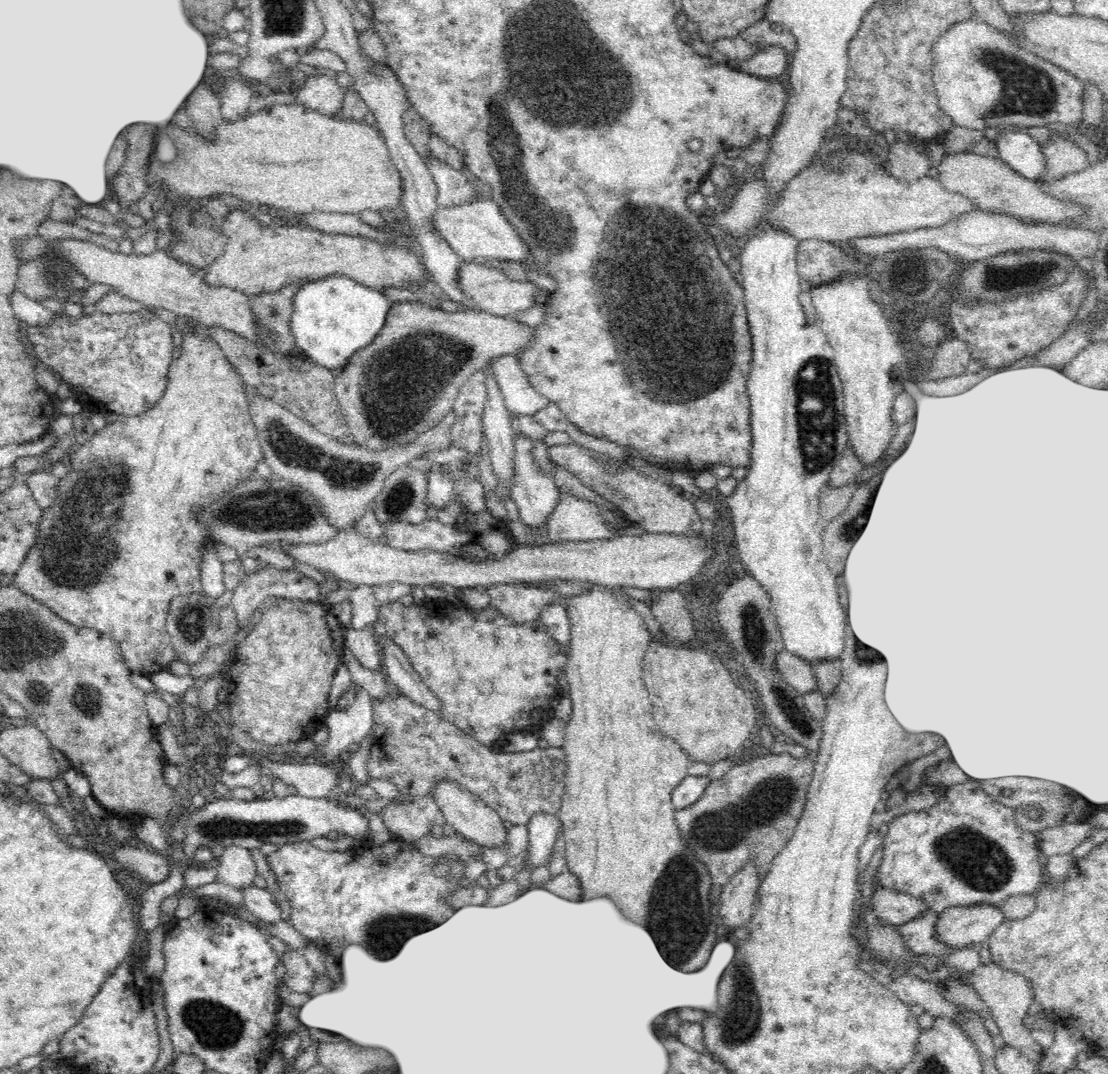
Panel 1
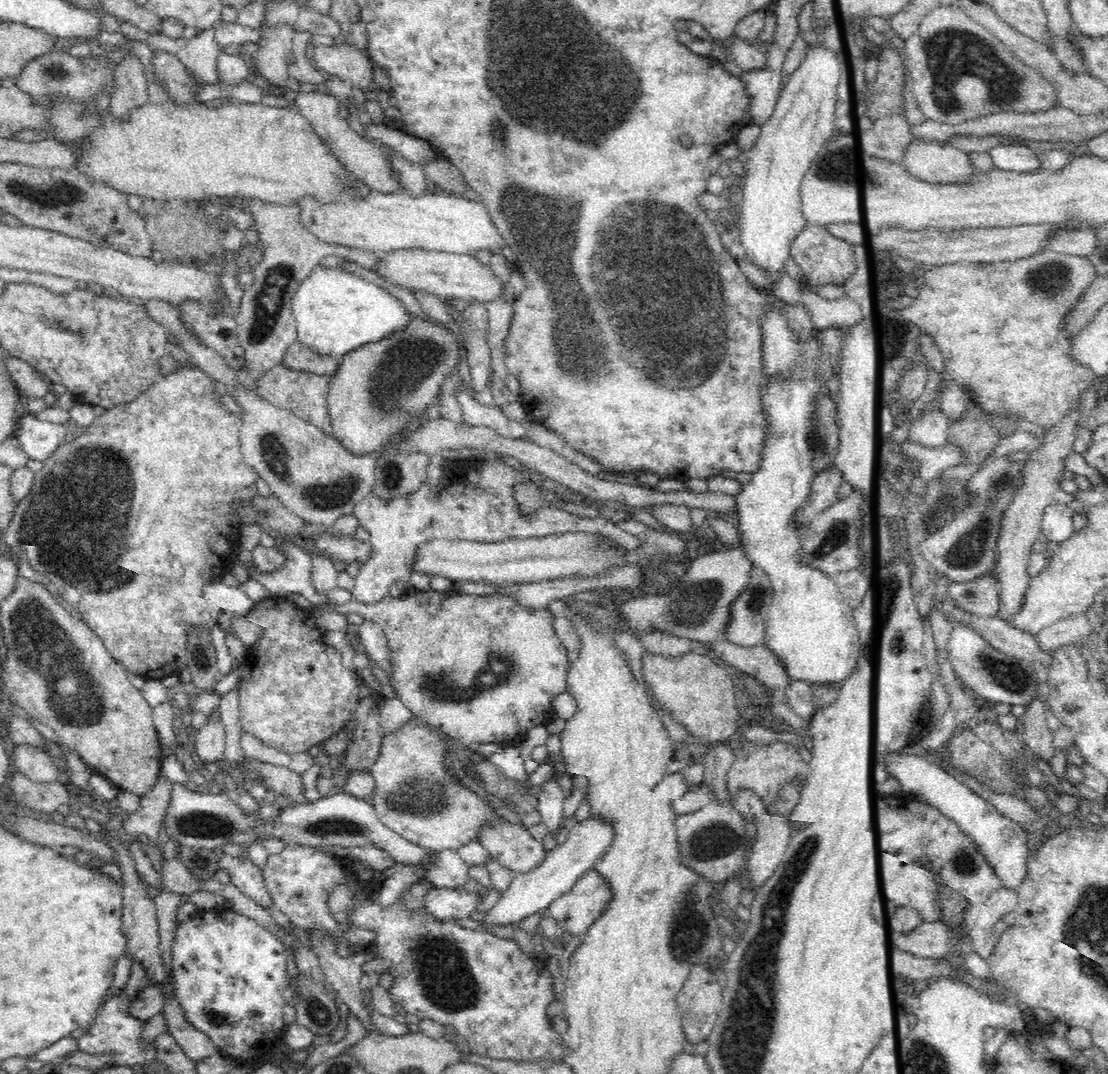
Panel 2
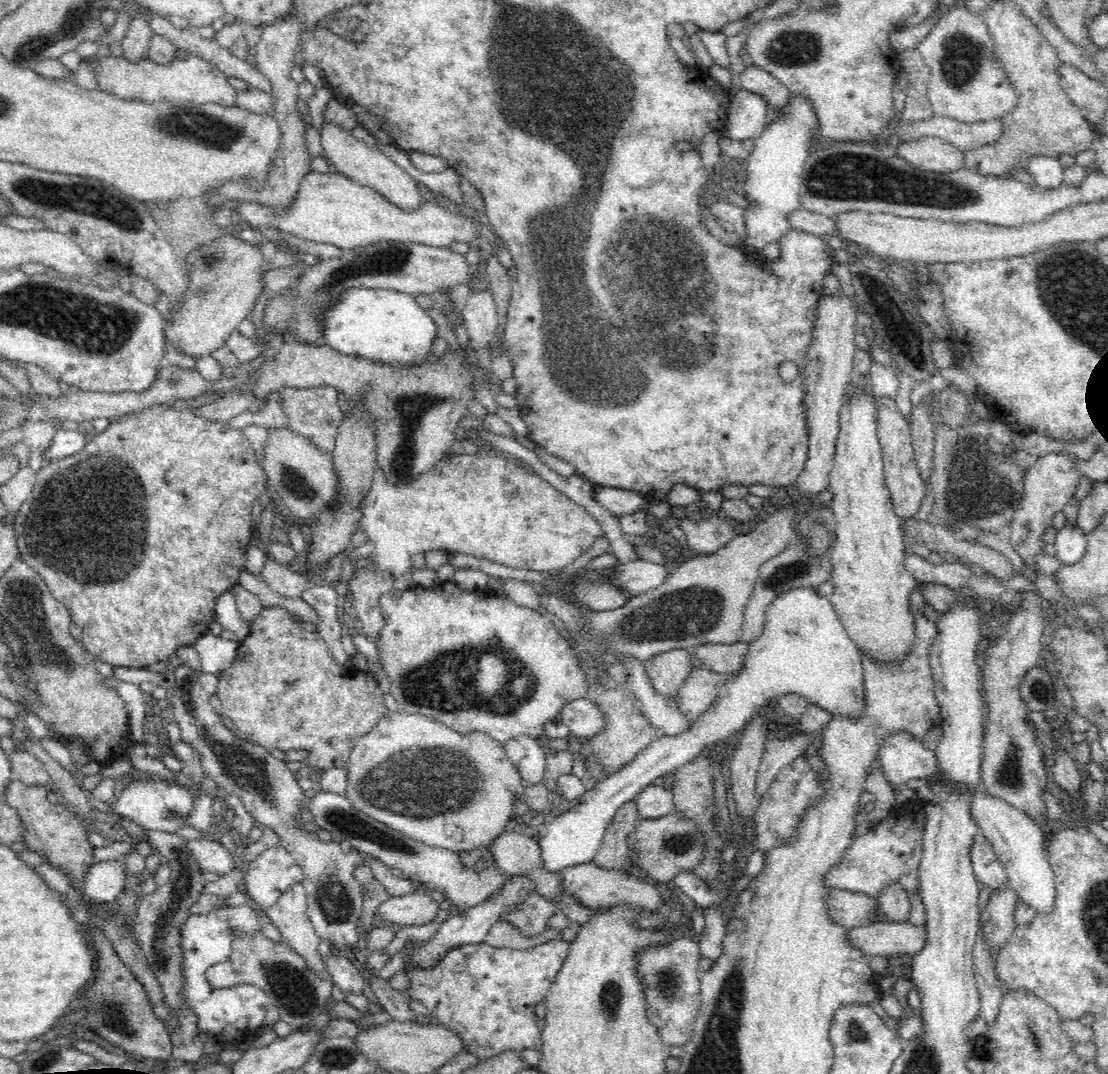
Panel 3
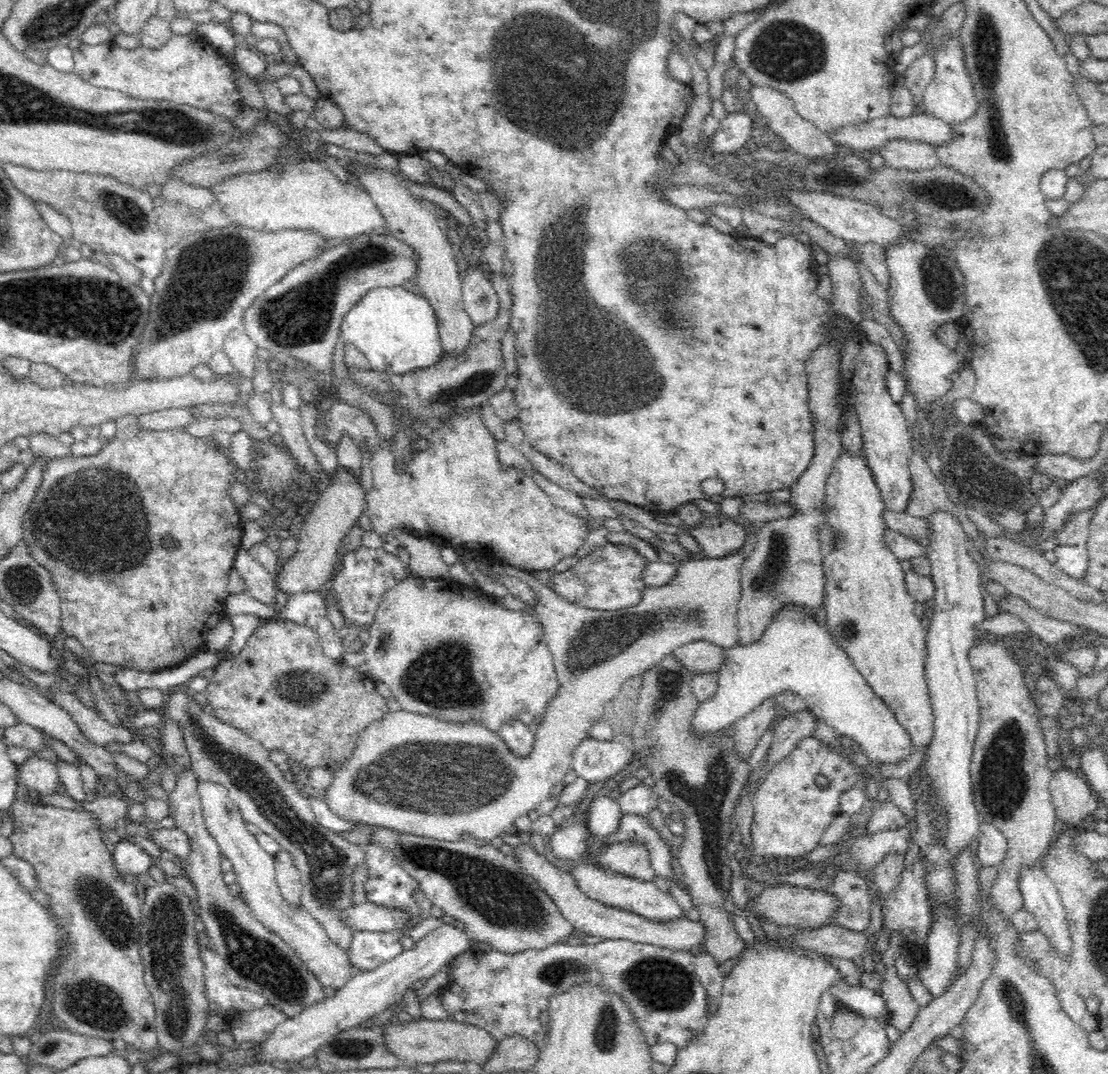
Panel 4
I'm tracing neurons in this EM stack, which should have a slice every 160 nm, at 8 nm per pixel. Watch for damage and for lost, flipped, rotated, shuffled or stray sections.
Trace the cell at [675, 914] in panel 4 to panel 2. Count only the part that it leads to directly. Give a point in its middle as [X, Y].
[575, 911]

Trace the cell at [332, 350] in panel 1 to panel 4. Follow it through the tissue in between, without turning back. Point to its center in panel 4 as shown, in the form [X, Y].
[399, 333]

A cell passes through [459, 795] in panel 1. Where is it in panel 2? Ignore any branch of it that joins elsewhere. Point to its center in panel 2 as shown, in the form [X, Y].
[512, 845]

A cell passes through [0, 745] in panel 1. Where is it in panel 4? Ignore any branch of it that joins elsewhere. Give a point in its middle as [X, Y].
[42, 776]

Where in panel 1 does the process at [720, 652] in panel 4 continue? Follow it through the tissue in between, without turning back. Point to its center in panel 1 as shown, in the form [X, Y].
[800, 674]

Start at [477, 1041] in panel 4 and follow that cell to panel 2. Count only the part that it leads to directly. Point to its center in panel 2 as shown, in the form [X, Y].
[413, 1065]

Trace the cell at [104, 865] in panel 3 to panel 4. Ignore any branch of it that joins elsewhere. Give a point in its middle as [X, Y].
[130, 860]

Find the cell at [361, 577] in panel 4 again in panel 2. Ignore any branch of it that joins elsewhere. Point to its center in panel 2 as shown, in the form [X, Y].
[373, 640]

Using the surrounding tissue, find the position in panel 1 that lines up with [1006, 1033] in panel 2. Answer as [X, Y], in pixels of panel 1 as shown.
[1005, 1029]

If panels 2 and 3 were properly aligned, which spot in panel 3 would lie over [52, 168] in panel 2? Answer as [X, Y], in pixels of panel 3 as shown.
[61, 172]

